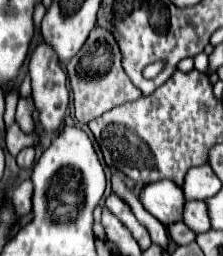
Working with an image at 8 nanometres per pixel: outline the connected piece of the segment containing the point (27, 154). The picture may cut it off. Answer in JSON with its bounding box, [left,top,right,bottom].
[17,148,35,168]

